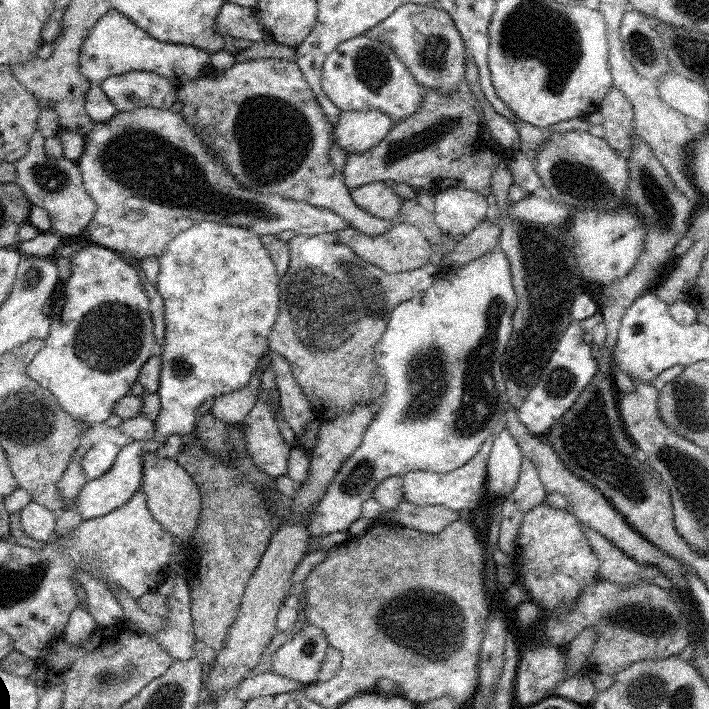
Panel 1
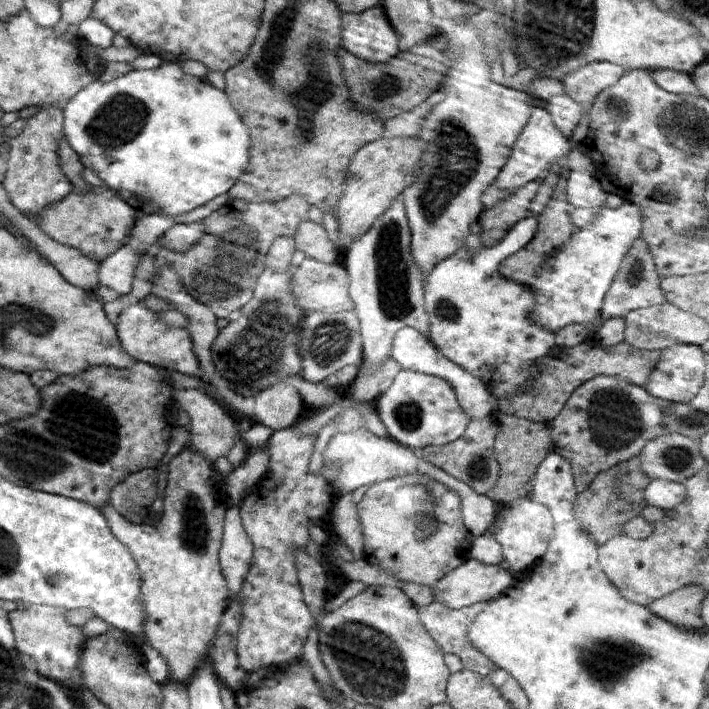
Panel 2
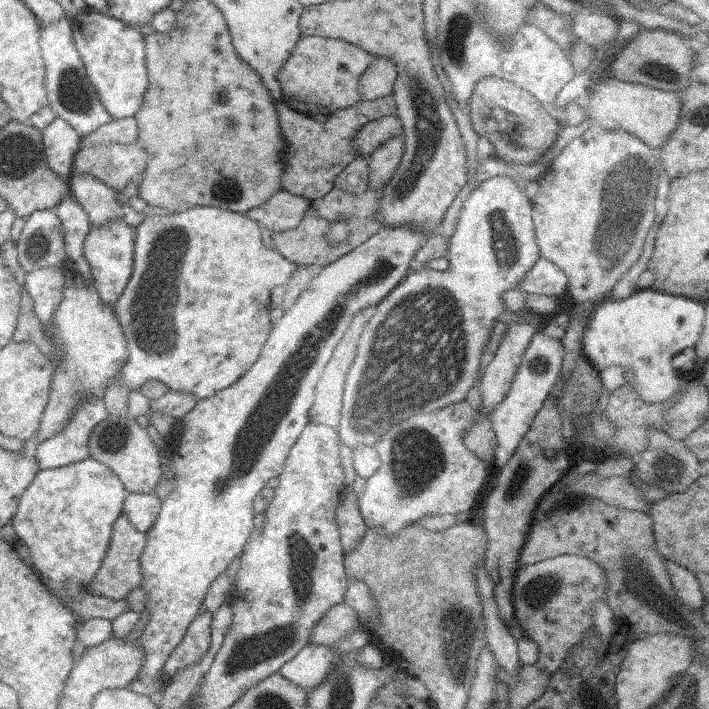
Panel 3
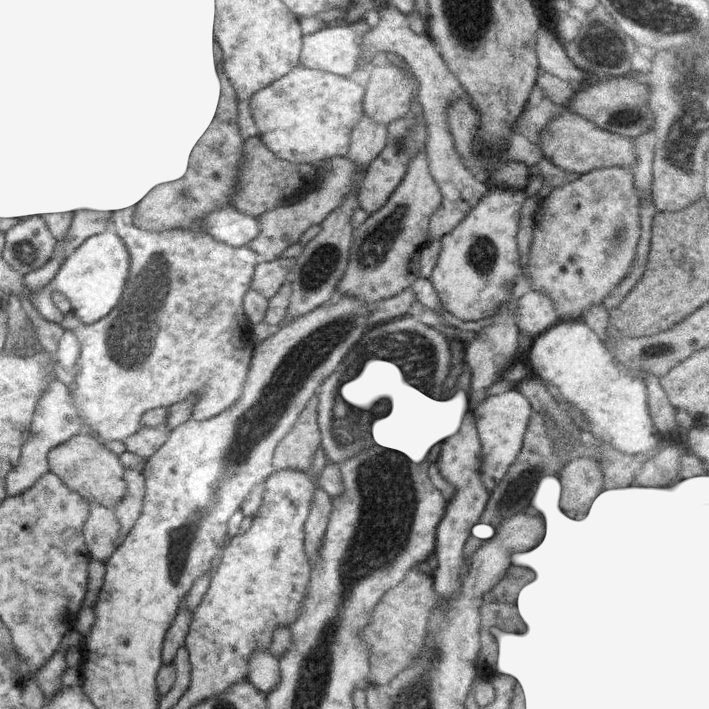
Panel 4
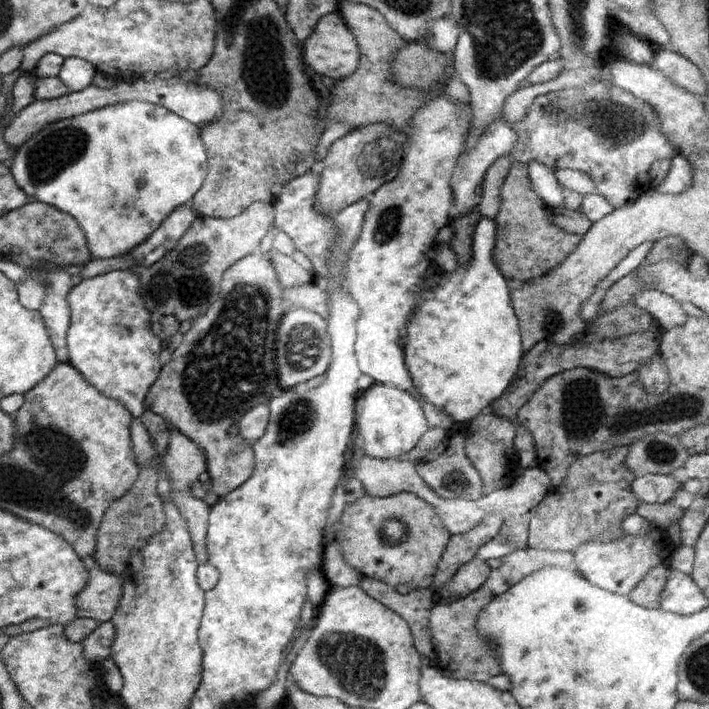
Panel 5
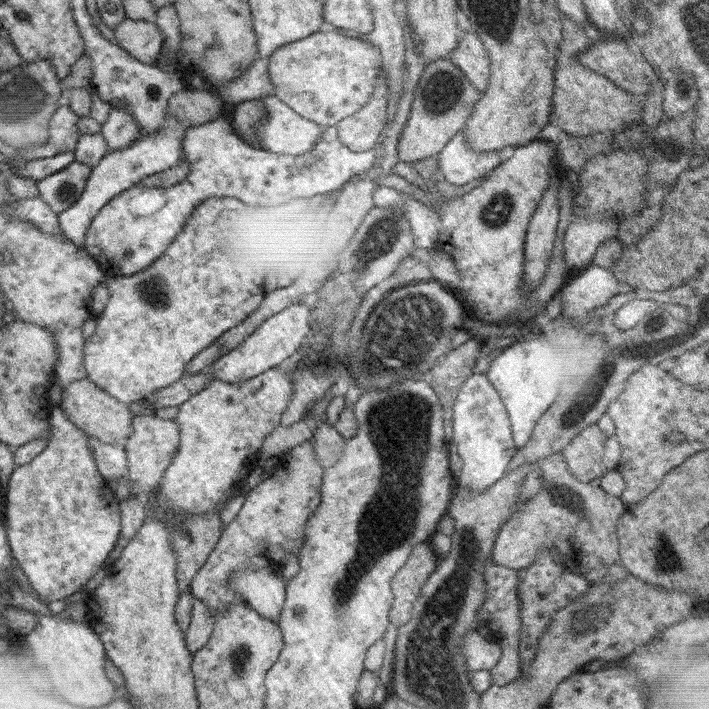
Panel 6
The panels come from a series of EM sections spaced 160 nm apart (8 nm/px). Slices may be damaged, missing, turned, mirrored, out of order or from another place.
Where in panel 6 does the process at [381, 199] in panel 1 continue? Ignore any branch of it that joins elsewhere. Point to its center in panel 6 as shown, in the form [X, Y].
[443, 102]

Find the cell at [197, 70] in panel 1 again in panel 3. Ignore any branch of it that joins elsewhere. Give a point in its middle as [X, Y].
[50, 12]

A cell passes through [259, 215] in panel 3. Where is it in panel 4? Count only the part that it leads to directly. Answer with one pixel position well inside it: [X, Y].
[284, 227]

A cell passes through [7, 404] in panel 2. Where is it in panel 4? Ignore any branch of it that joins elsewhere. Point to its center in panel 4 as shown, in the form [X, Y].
[88, 467]

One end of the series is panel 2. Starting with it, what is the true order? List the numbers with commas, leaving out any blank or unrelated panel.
2, 5, 6, 4, 3, 1

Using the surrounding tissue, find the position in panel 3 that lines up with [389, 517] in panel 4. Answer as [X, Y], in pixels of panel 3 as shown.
[414, 477]

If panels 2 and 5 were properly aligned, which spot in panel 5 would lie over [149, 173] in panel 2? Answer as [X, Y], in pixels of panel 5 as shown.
[99, 192]

